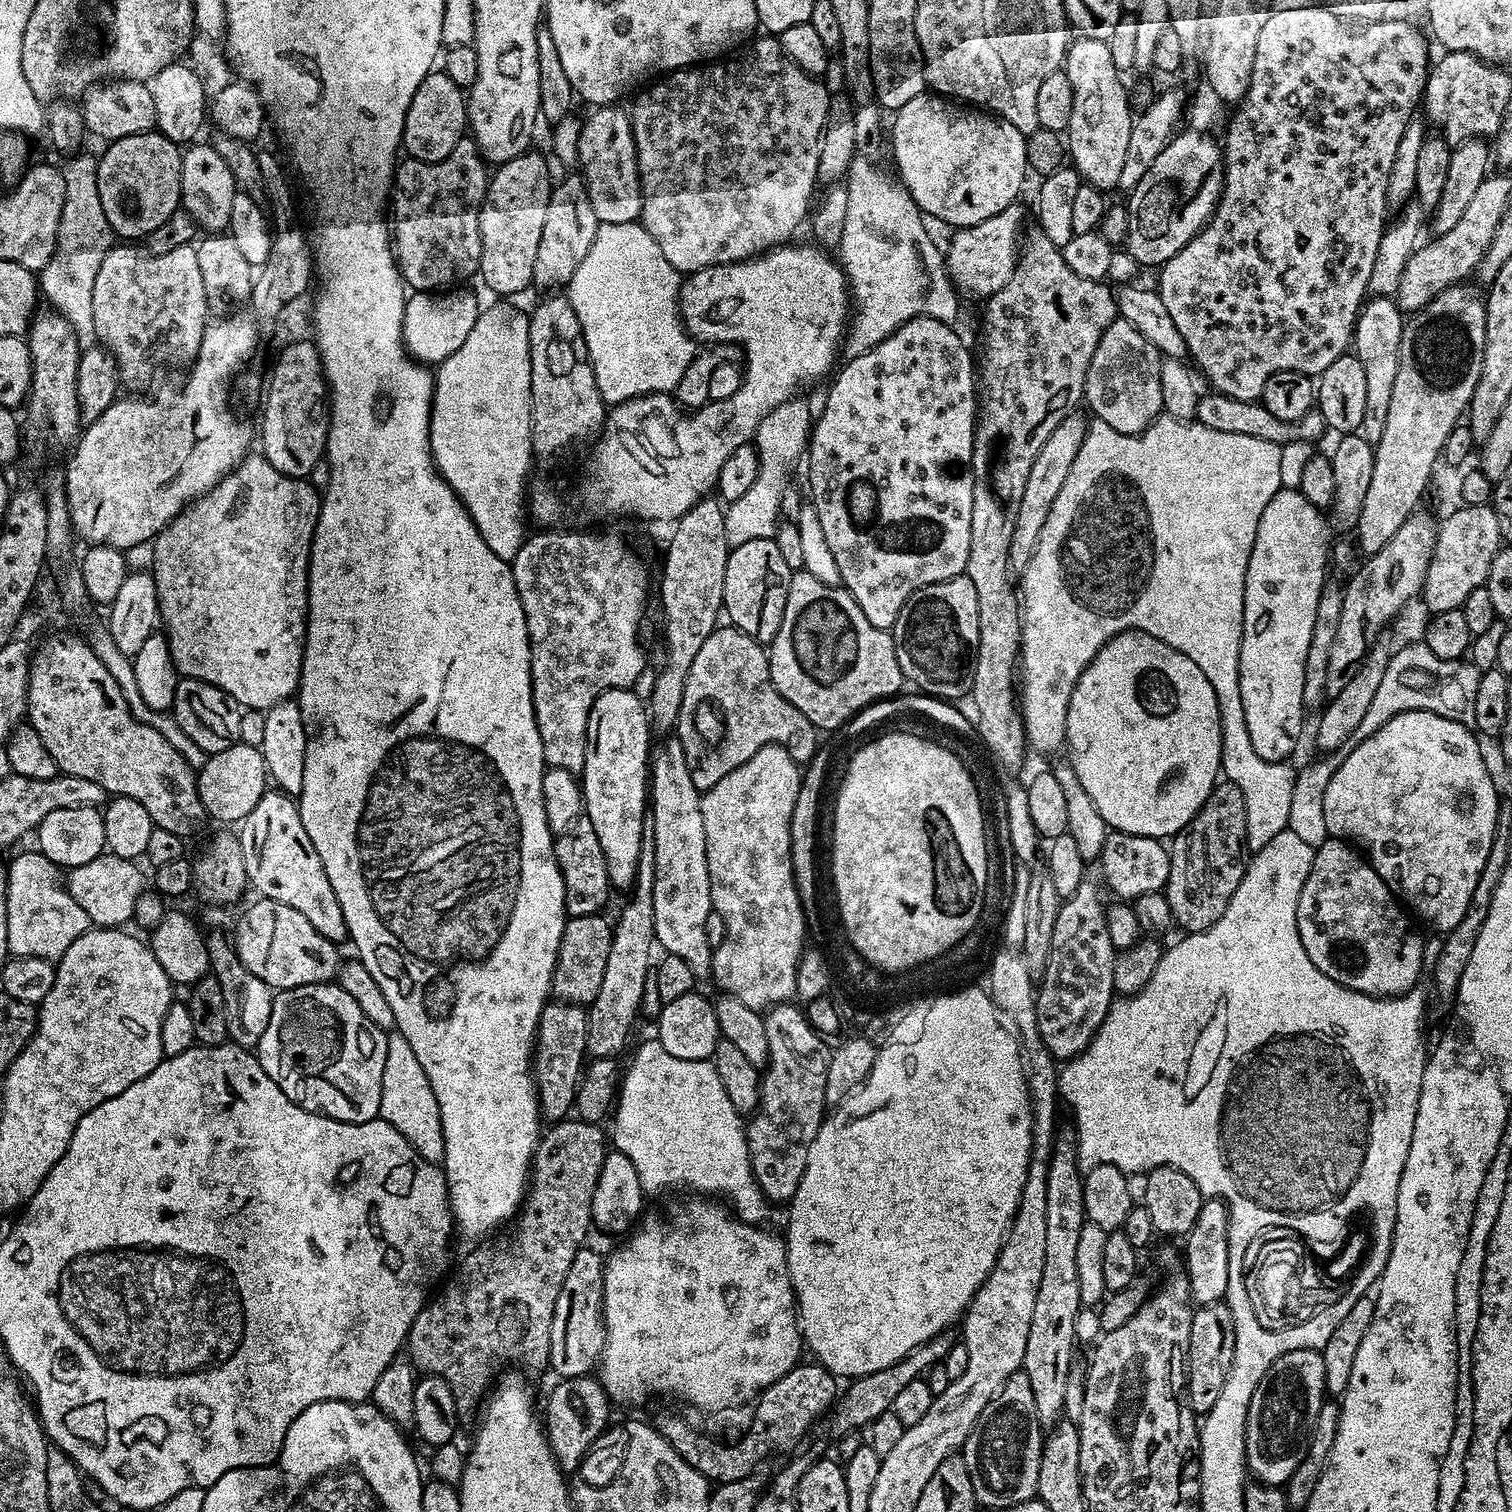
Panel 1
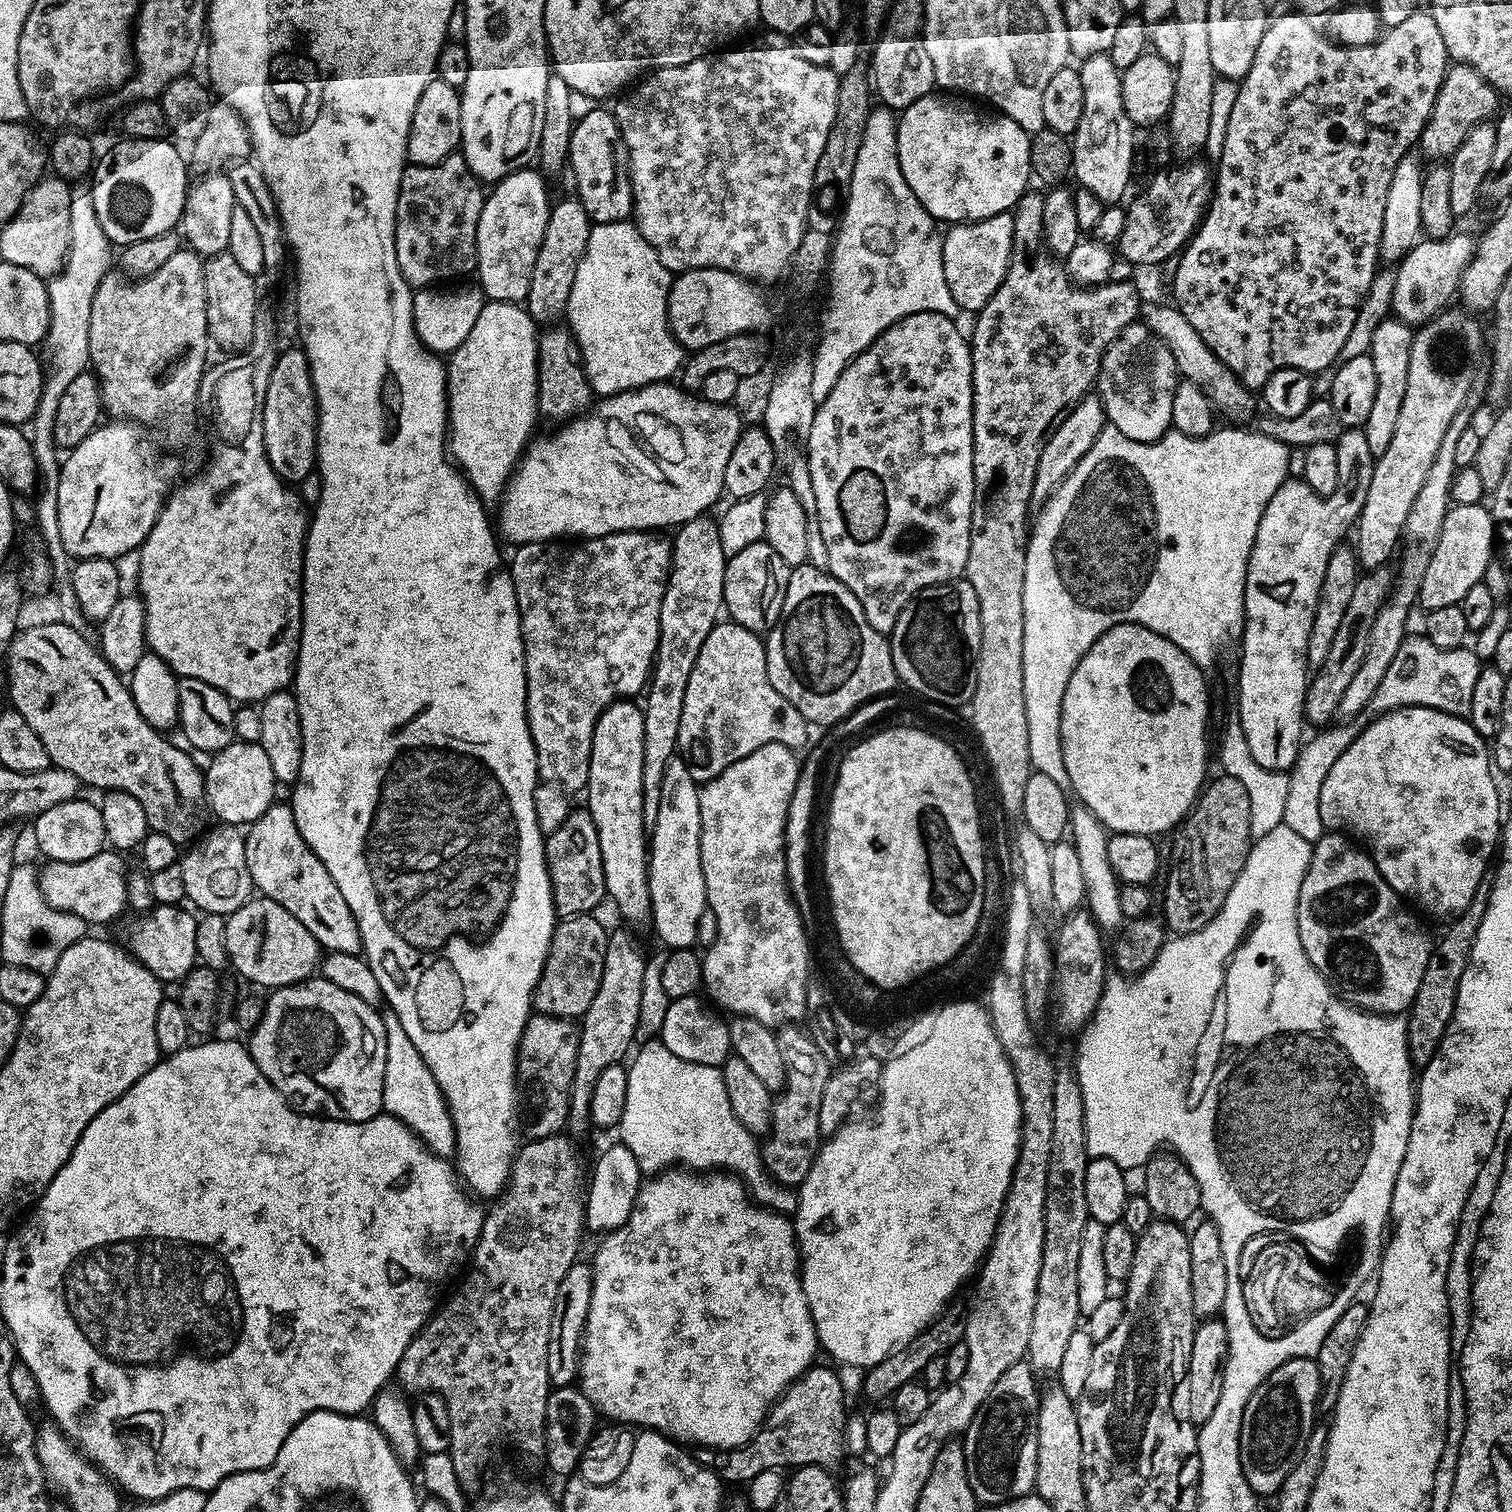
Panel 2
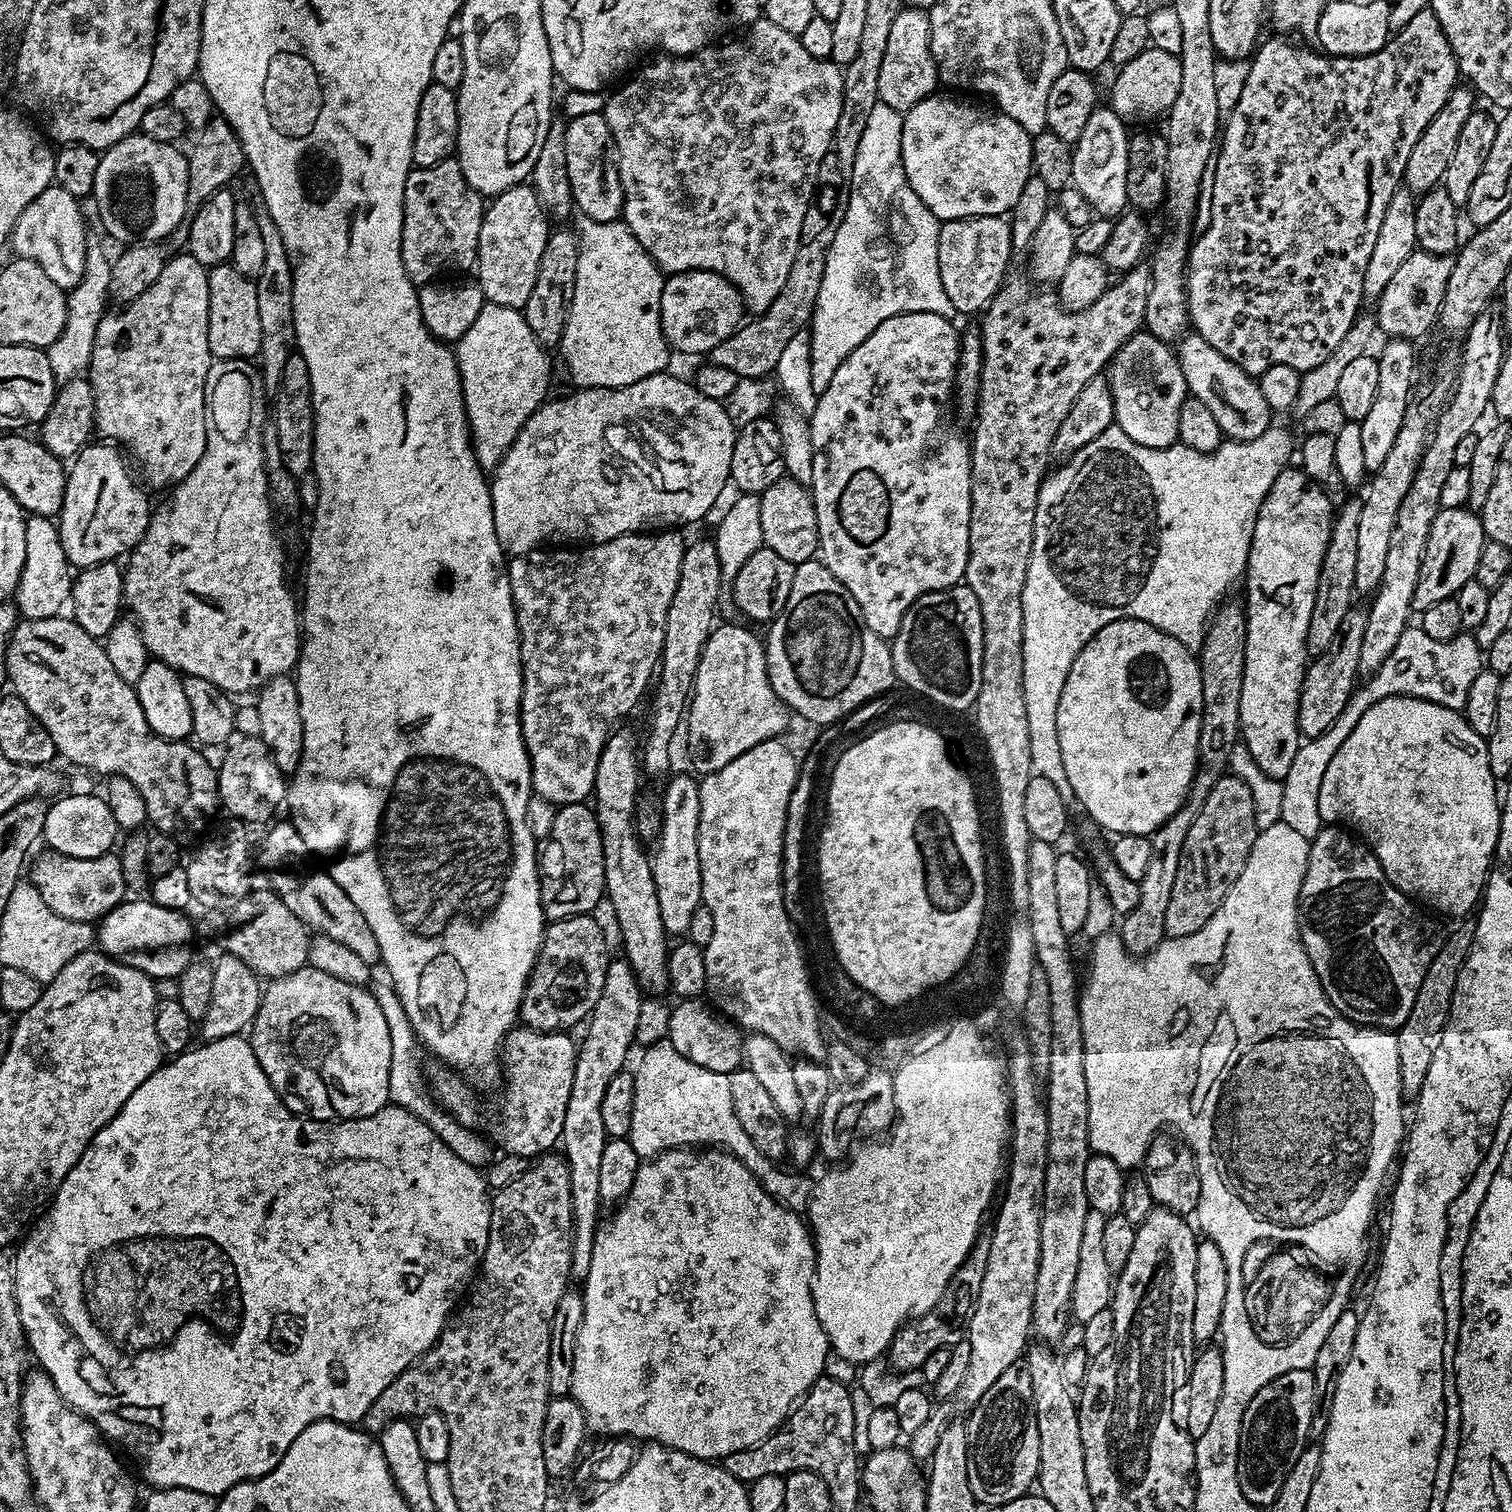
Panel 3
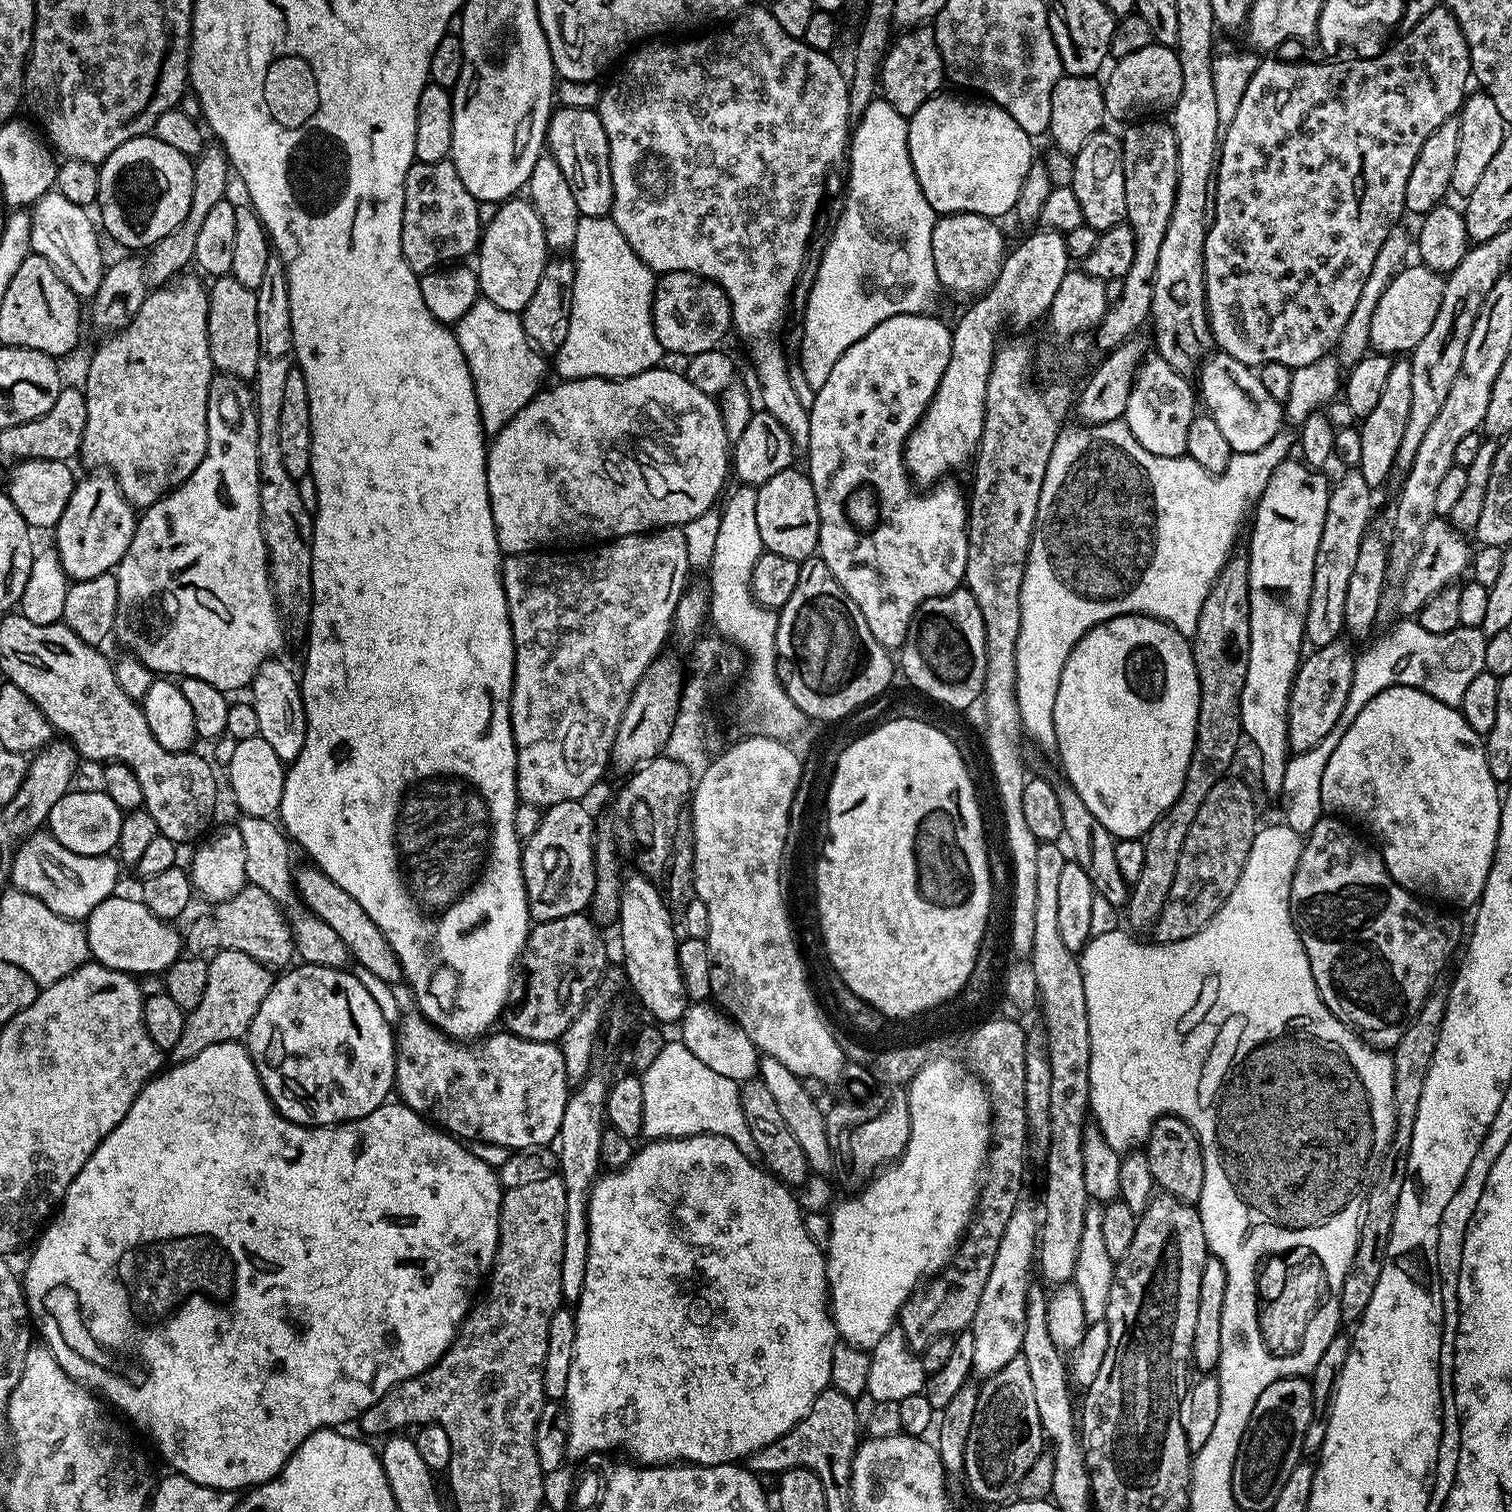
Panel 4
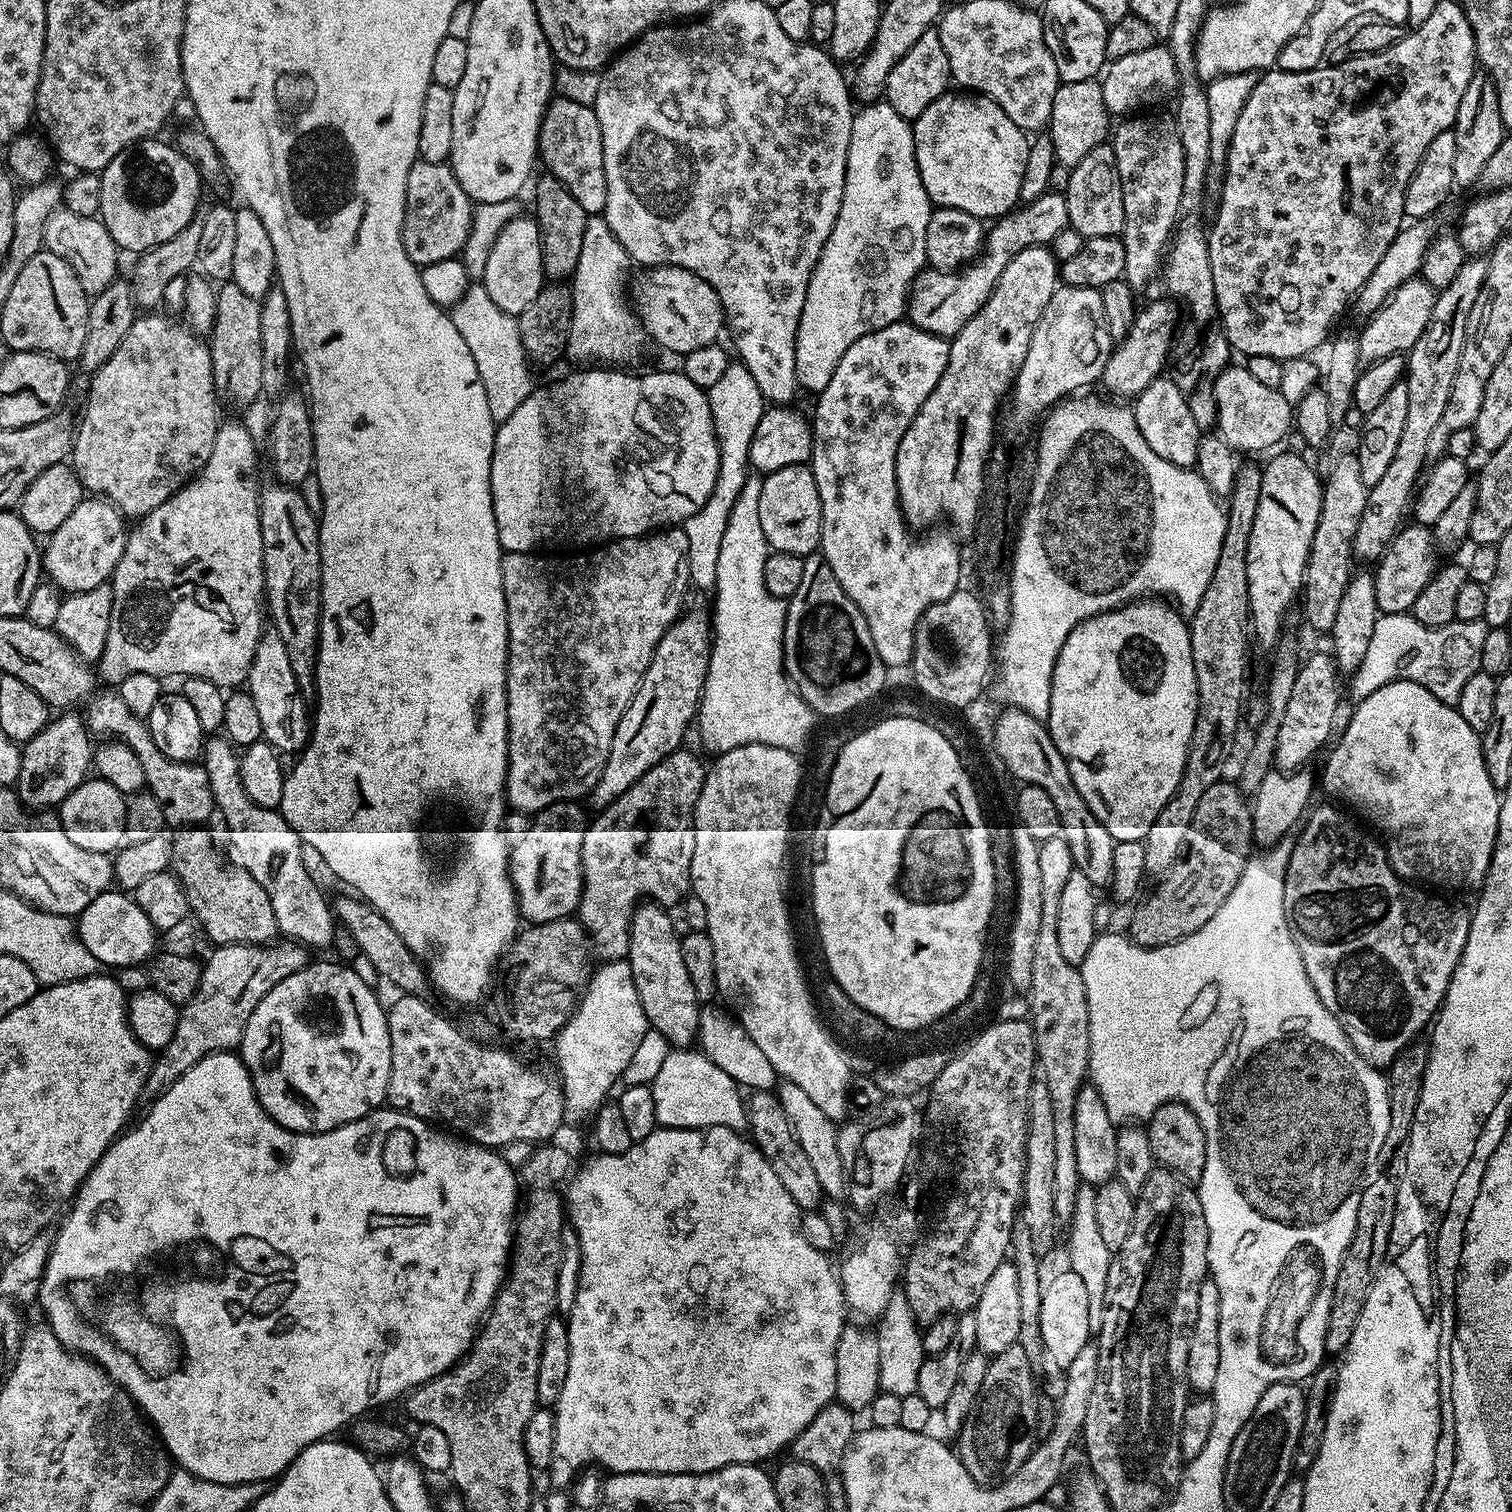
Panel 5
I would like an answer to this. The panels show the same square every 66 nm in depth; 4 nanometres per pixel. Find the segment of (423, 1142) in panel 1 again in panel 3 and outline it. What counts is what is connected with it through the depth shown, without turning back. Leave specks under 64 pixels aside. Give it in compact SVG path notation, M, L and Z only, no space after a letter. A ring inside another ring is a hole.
M373 983L370 991L372 996L382 1006L382 1014L386 1018L386 1026L390 1030L390 1086L388 1087L388 1099L397 1108L404 1108L410 1114L414 1114L420 1120L432 1127L434 1134L462 1158L462 1162L470 1162L477 1166L484 1166L484 1163L492 1156L493 1145L487 1139L483 1140L477 1133L470 1128L464 1128L458 1121L448 1115L435 1099L420 1085L420 1054L416 1031L410 1026L410 1018L406 1018L406 1010L398 998L398 994L392 989L391 983ZM425 1092L425 1093L424 1093ZM488 1144L489 1145L488 1145ZM492 1147L492 1148L491 1148Z

